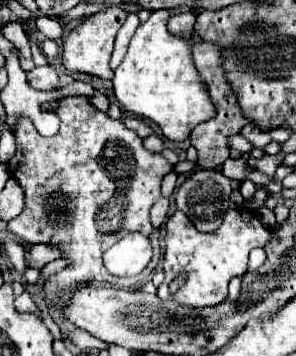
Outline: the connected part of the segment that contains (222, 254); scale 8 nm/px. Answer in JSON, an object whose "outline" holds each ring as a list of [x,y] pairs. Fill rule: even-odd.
{"outline":[[[230,210],[222,222],[222,226],[212,234],[196,232],[192,222],[184,212],[174,212],[166,220],[164,234],[164,282],[158,288],[158,296],[162,300],[176,300],[190,306],[216,306],[228,294],[228,282],[234,276],[242,276],[248,268],[248,254],[256,246],[264,246],[270,240],[270,232],[262,226],[262,222],[252,216],[252,222],[244,222],[240,210]],[[178,274],[186,274],[184,284],[172,292],[170,284],[178,278]]]}

